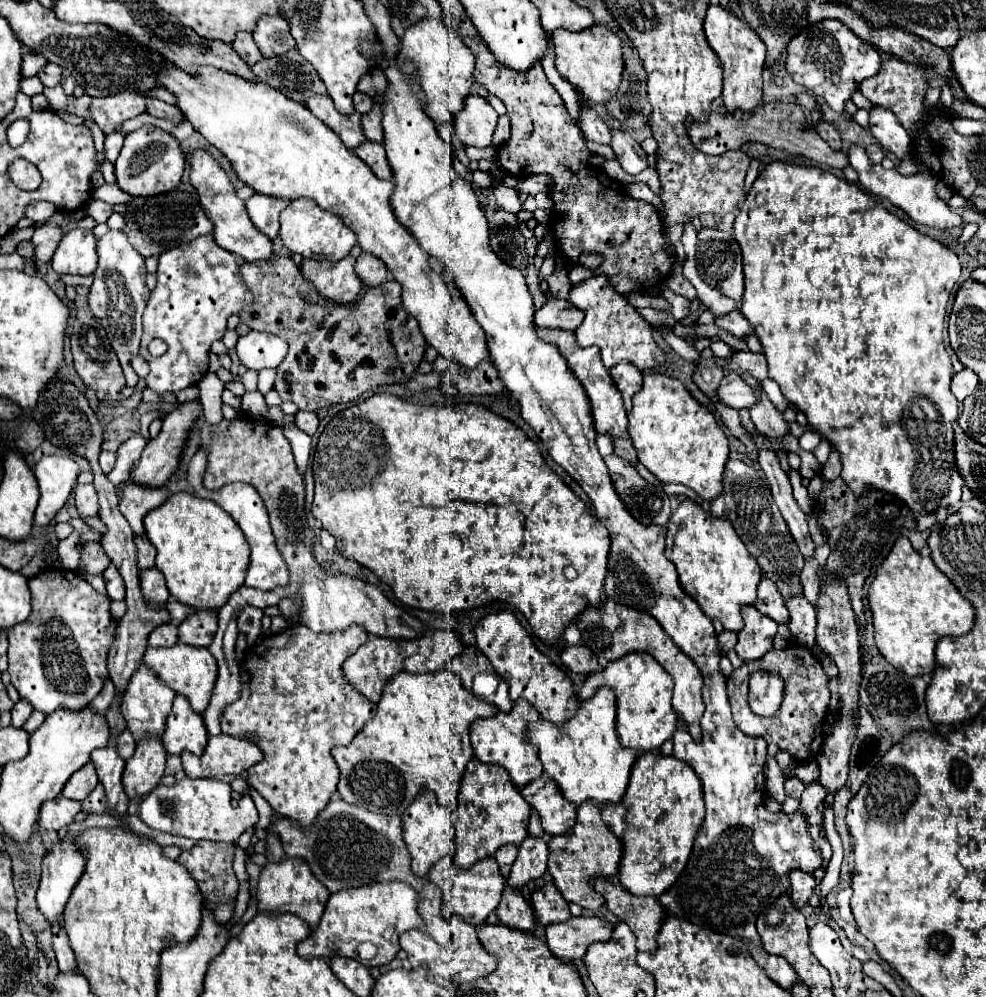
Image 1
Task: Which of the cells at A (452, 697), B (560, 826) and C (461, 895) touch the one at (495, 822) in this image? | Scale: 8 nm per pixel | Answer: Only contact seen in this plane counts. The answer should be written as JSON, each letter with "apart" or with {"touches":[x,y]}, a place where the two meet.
{"A":{"touches":[460,784]},"B":{"touches":[525,799]},"C":{"touches":[471,865]}}

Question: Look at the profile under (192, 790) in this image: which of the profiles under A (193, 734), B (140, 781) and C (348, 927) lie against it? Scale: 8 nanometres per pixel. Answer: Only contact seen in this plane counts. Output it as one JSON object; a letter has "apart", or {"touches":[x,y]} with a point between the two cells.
{"A":"apart","B":{"touches":[149,792]},"C":"apart"}

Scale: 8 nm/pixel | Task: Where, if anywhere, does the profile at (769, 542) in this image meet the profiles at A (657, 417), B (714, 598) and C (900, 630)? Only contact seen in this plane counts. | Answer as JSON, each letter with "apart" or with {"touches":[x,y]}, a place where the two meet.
{"A":{"touches":[721,481]},"B":{"touches":[740,539]},"C":"apart"}

